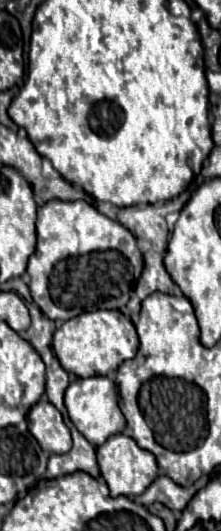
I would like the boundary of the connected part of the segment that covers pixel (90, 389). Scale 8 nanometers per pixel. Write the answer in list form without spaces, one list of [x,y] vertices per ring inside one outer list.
[[[88,377],[72,381],[66,389],[64,405],[70,421],[92,445],[102,445],[110,435],[122,433],[126,427],[126,419],[118,407],[118,389],[108,377]]]

